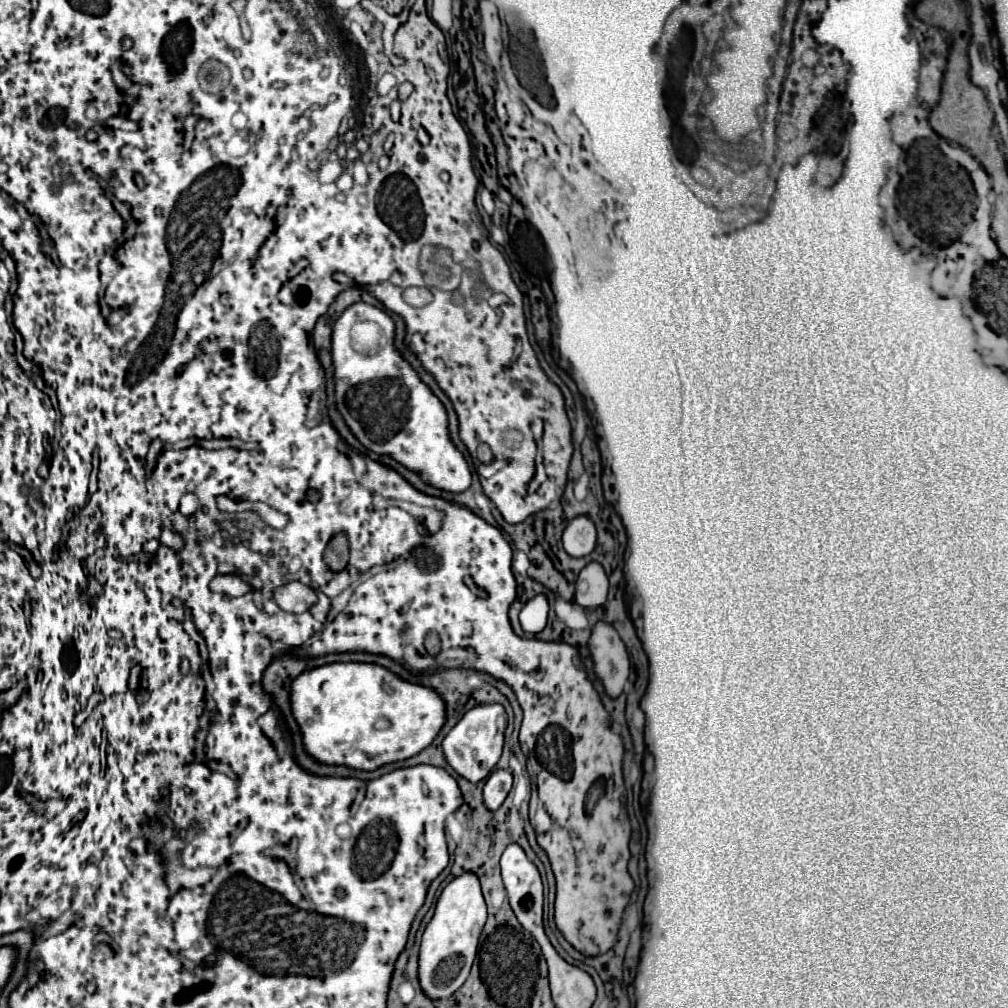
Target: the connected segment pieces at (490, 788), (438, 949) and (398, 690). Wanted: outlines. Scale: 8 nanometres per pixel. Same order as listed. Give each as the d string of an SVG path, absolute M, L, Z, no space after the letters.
M495 770L489 774L483 786L483 804L489 812L495 812L503 804L505 796L511 790L511 782L513 782L513 776L509 770Z
M467 872L451 880L435 906L435 914L427 924L421 946L419 946L419 986L423 994L431 1000L445 1000L453 996L469 976L471 964L477 956L479 936L487 920L487 906L479 890L479 880L475 874Z
M357 662L327 664L295 678L291 712L313 760L365 772L419 754L445 724L445 702L437 692L409 684L381 666Z

